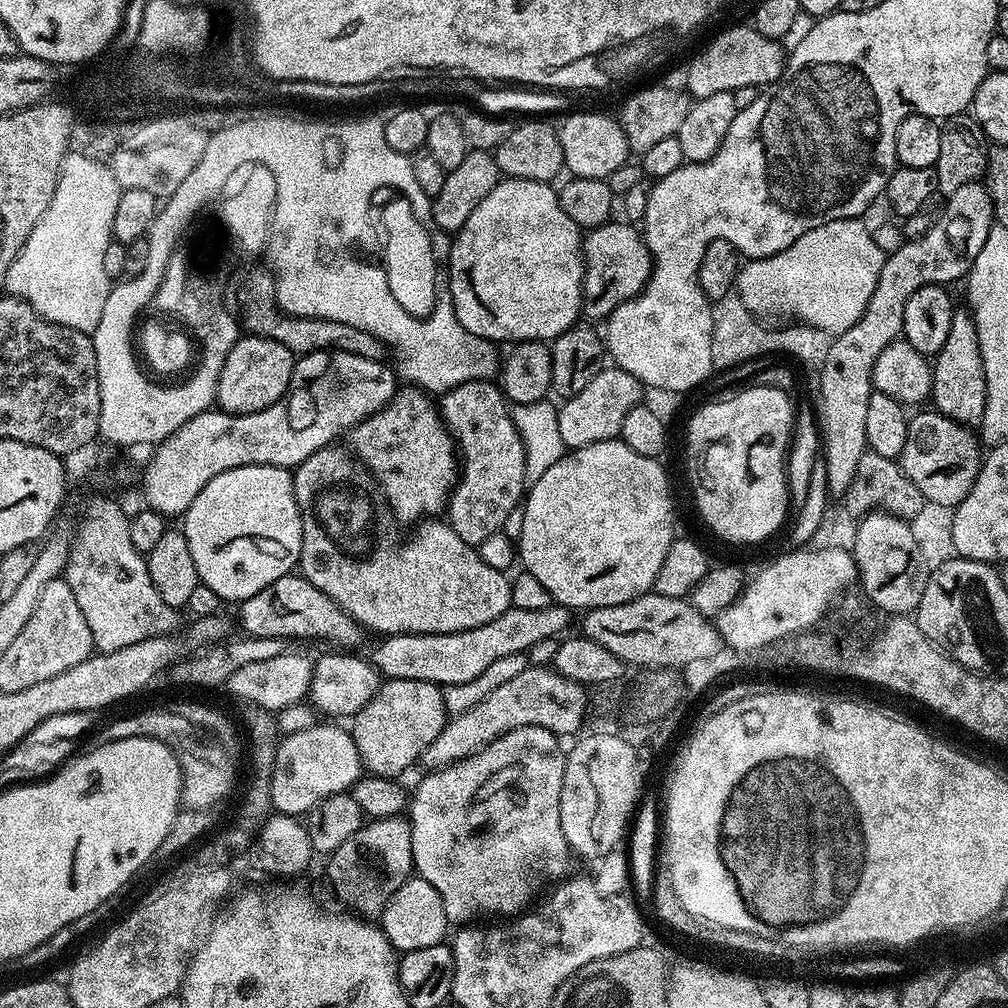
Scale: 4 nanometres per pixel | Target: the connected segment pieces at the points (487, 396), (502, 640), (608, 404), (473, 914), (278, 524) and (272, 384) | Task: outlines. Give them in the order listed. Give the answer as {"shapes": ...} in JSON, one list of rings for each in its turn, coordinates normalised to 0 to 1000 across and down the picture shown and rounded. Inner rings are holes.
{"shapes":[[[[464,377],[439,390],[436,397],[435,412],[454,445],[454,475],[444,494],[442,516],[458,538],[475,542],[486,530],[497,527],[506,508],[517,503],[524,452],[500,390],[491,380]]],[[[551,597],[534,605],[506,602],[494,609],[490,617],[470,621],[470,625],[446,629],[400,627],[394,631],[381,631],[374,634],[377,636],[363,647],[363,654],[372,661],[378,672],[387,675],[418,675],[438,681],[462,678],[474,673],[494,653],[516,647],[522,649],[526,641],[538,637],[538,633],[559,632],[564,626],[563,623],[567,619],[567,611],[564,604]]],[[[600,363],[595,370],[573,391],[563,394],[554,405],[554,431],[558,431],[561,445],[566,446],[585,442],[589,438],[610,437],[617,427],[617,418],[625,407],[629,407],[636,400],[637,382],[633,375],[622,364],[606,365]]],[[[518,720],[514,724],[506,724],[502,728],[498,728],[490,736],[486,736],[481,742],[474,743],[469,750],[464,750],[461,754],[450,756],[446,760],[437,762],[434,766],[422,768],[412,779],[413,787],[410,785],[407,790],[409,859],[416,872],[427,875],[427,879],[431,879],[431,883],[435,883],[435,887],[438,891],[438,903],[442,903],[442,911],[449,918],[464,919],[475,914],[472,912],[480,908],[488,909],[484,911],[511,910],[513,907],[519,906],[533,892],[532,884],[539,877],[547,878],[549,876],[548,869],[556,871],[564,864],[563,861],[565,842],[558,827],[558,815],[556,814],[556,793],[558,792],[562,746],[559,741],[556,743],[555,737],[557,738],[557,735],[552,727],[542,724],[538,720]]],[[[249,460],[224,466],[200,482],[196,494],[192,494],[192,498],[188,498],[183,507],[182,515],[187,516],[187,521],[182,521],[181,527],[188,542],[188,554],[192,554],[192,565],[196,565],[199,579],[208,581],[219,596],[237,597],[248,593],[295,563],[300,542],[300,522],[290,485],[290,468],[285,464]]],[[[239,332],[224,351],[218,364],[214,380],[213,404],[217,408],[228,410],[229,413],[264,407],[264,403],[276,399],[276,395],[284,391],[294,359],[295,354],[289,347],[270,335]]]]}

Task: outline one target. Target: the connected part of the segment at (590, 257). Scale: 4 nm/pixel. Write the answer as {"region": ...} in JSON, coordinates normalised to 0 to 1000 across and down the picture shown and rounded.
{"region":[[[604,220],[586,227],[578,235],[579,240],[579,300],[577,310],[584,318],[602,318],[603,313],[617,300],[627,298],[643,283],[647,271],[647,250],[641,244],[638,233],[628,223]]]}

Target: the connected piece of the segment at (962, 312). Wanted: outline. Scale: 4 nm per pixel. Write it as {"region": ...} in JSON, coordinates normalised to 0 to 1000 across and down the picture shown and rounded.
{"region":[[[949,305],[945,309],[942,331],[938,331],[938,339],[935,339],[935,347],[929,350],[924,362],[924,404],[951,421],[971,423],[978,407],[978,375],[974,367],[969,327],[959,305]]]}

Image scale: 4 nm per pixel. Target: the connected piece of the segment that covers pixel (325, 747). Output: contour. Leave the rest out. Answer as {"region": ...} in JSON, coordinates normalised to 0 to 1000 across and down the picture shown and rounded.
{"region":[[[314,716],[308,724],[296,724],[296,728],[281,731],[274,741],[274,751],[268,772],[268,792],[274,806],[285,810],[301,811],[315,796],[336,786],[343,786],[357,773],[359,759],[355,742],[351,740],[349,727],[344,721],[336,722],[333,716]]]}

